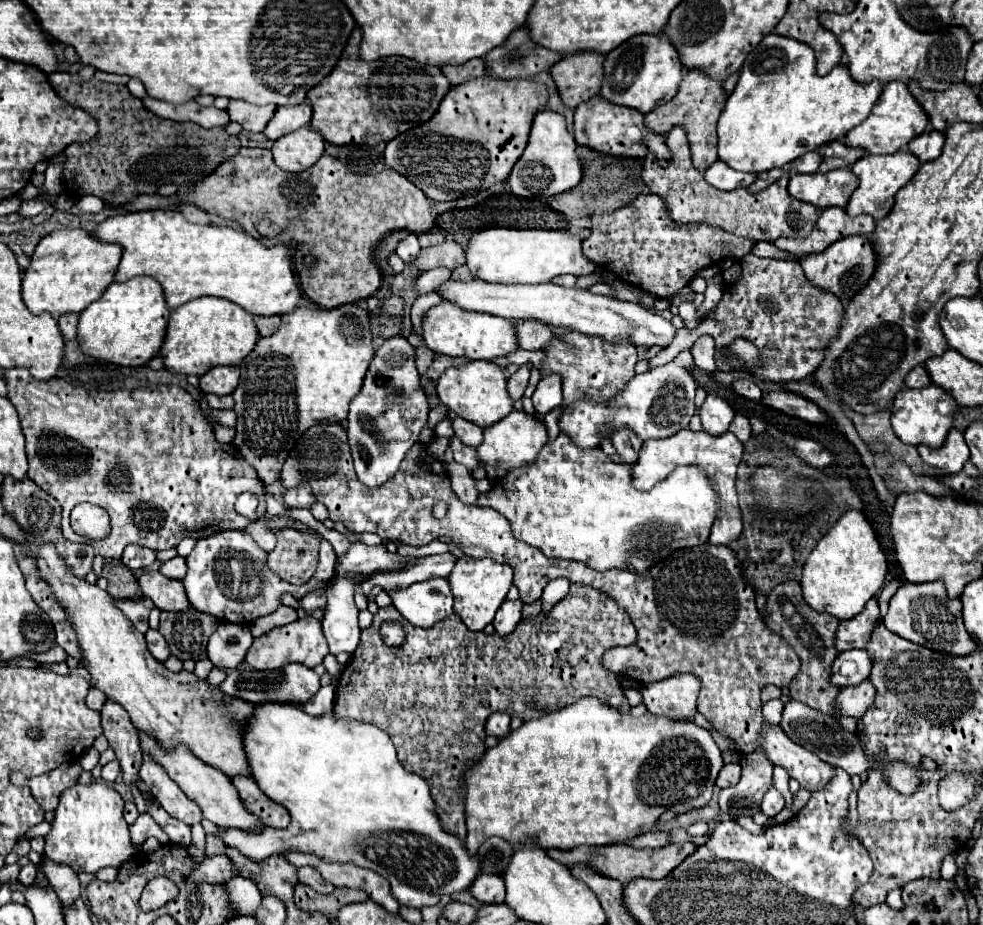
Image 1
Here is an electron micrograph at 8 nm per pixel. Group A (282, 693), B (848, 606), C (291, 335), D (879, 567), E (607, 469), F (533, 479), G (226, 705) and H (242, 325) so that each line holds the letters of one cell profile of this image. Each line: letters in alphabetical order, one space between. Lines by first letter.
A
B D
C
E F
G
H

